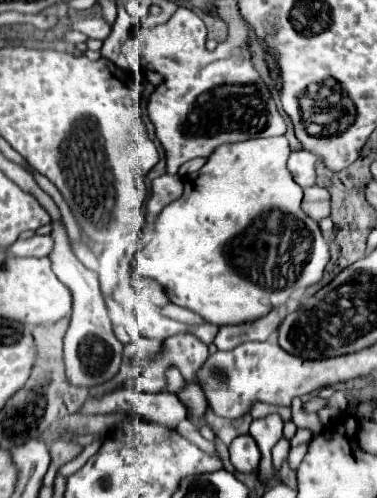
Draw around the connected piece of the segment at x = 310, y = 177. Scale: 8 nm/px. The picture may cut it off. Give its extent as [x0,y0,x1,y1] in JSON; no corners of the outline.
[288,149,318,187]

